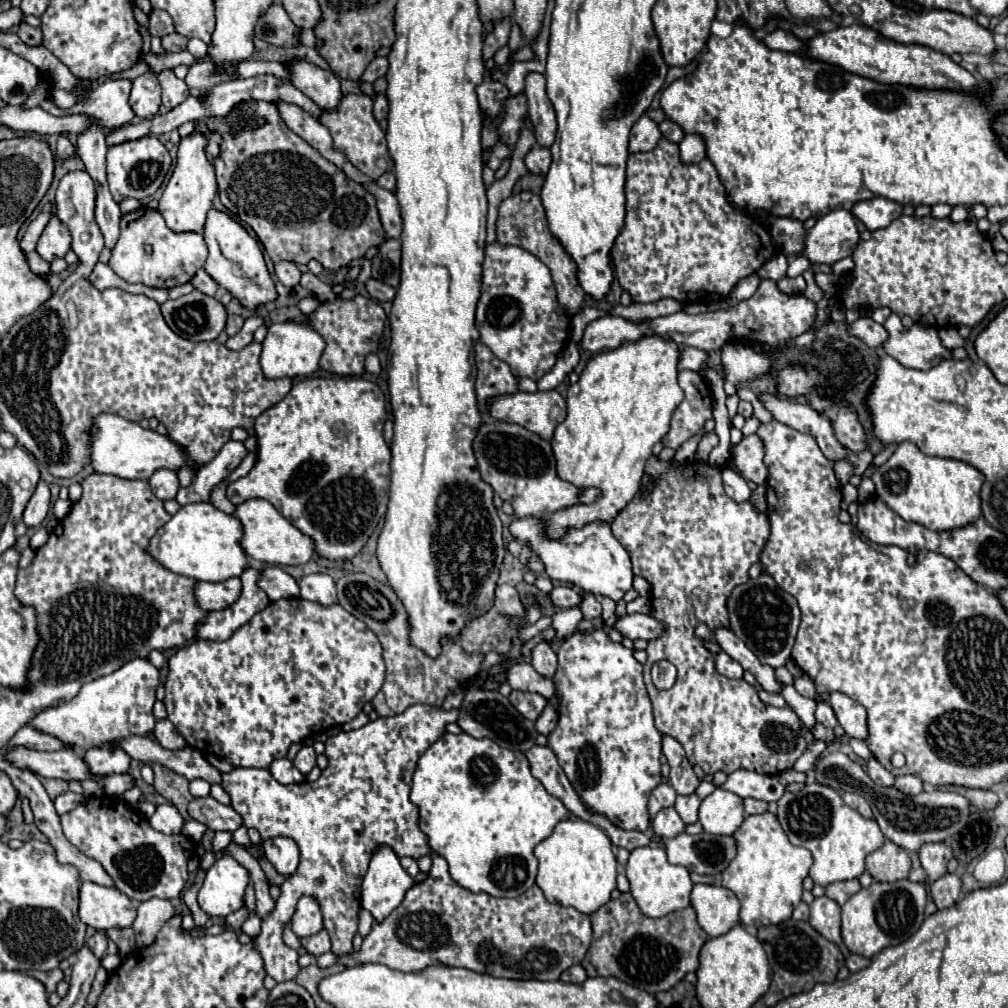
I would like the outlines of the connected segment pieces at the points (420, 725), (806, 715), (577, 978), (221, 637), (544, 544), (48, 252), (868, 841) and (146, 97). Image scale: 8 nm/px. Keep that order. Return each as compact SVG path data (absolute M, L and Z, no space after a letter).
M412 705L404 713L394 717L378 717L376 721L366 723L356 731L342 731L326 741L328 767L316 781L282 785L278 783L268 769L244 769L236 767L230 773L222 773L222 787L232 799L232 807L242 815L248 829L258 829L262 839L272 837L290 837L300 849L300 865L290 879L280 887L280 897L274 911L262 921L262 933L254 939L254 947L262 953L264 969L278 983L294 979L298 975L298 955L284 945L282 931L290 925L296 911L296 903L302 895L314 897L320 903L324 925L332 941L332 953L342 959L352 953L352 939L358 931L358 913L360 913L360 885L366 875L370 857L378 851L380 845L388 845L398 857L420 859L430 855L428 837L418 827L418 807L410 801L412 775L416 763L432 743L436 743L444 733L448 723L456 723L460 709L442 709L428 705Z
M786 685L784 691L780 693L786 703L798 713L798 717L802 719L802 723L806 725L806 729L814 731L814 725L816 725L816 719L814 719L814 711L816 711L816 701L814 699L808 699L808 697L802 697L794 685Z
M572 965L568 971L564 971L564 975L560 977L564 983L574 983L574 985L580 985L586 981L586 971L582 965Z
M248 567L240 579L244 583L240 599L222 611L212 611L208 619L196 627L198 639L210 639L210 641L226 641L230 639L242 625L246 625L256 613L260 613L270 599L256 587L256 579L260 577L260 571L254 567Z
M524 517L524 519L516 519L510 525L510 533L518 541L524 541L524 543L532 545L532 549L542 559L542 563L546 567L546 573L552 581L570 583L570 585L582 589L584 593L592 593L596 597L606 595L614 601L620 601L624 597L624 593L632 589L634 571L632 571L630 555L620 545L620 541L614 539L608 523L588 523L582 529L572 529L560 541L550 541L542 535L540 519Z
M52 215L50 223L46 225L44 233L38 239L36 251L42 259L54 261L56 257L64 257L68 249L70 249L70 231L56 215Z
M820 783L804 785L798 793L786 793L778 801L776 817L790 843L806 847L812 853L814 865L810 867L810 877L822 887L860 877L864 873L866 855L886 843L886 837L874 819L862 817L858 811L848 807L832 787Z
M154 73L140 75L132 81L130 107L142 119L150 119L160 109L160 83Z

